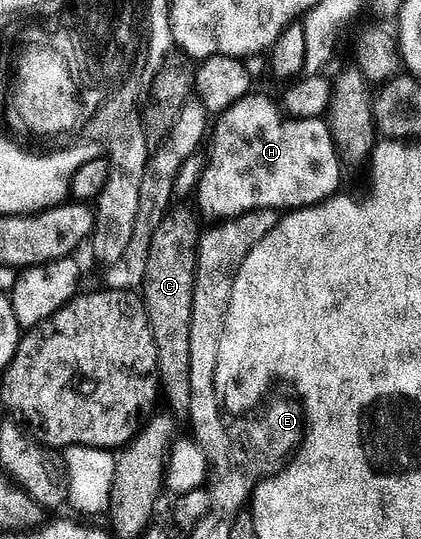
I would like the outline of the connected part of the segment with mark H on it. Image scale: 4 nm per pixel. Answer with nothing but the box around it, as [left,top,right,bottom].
[196,94,341,221]

